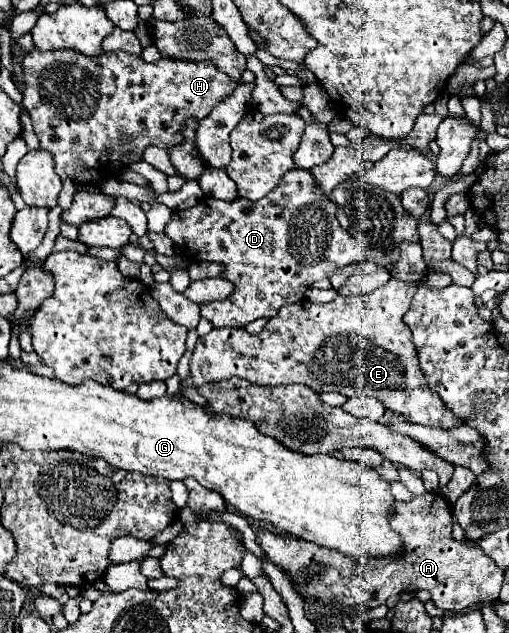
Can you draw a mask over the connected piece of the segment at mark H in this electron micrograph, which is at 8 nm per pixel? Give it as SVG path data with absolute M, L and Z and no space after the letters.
M34 47L22 57L22 75L24 105L30 111L40 147L54 155L56 173L62 179L72 179L80 185L114 177L130 163L140 161L148 145L164 149L180 143L178 131L184 127L184 119L204 119L220 99L236 89L236 83L228 83L228 77L222 71L216 71L212 63L178 63L164 57L148 63L140 55L130 55L126 51L104 51L96 57L88 57L72 49L40 51Z

